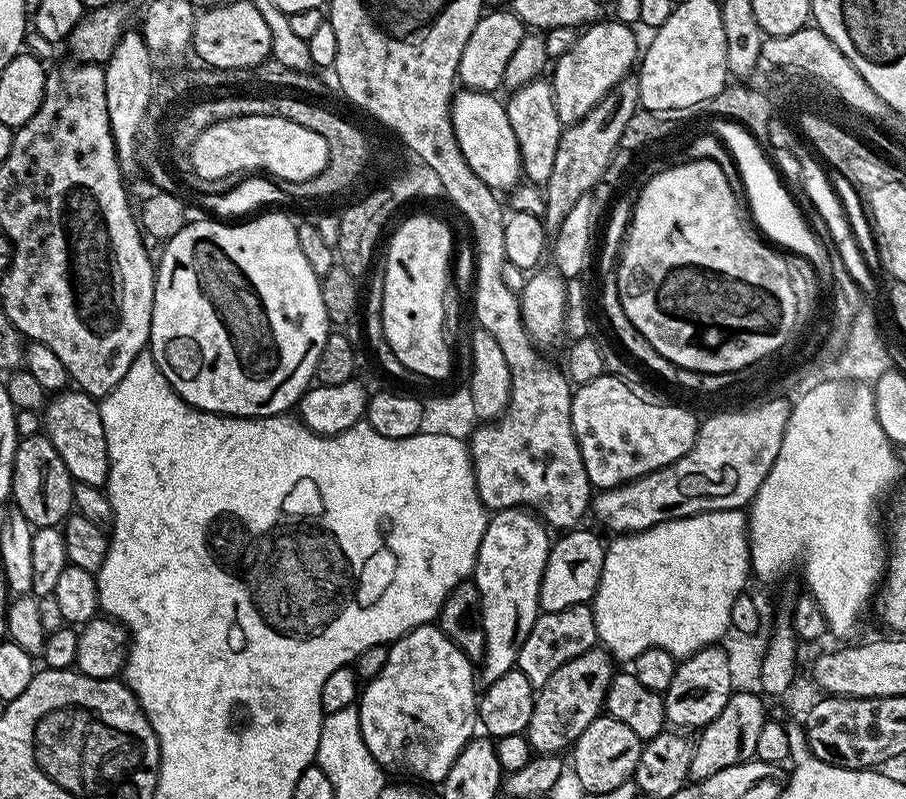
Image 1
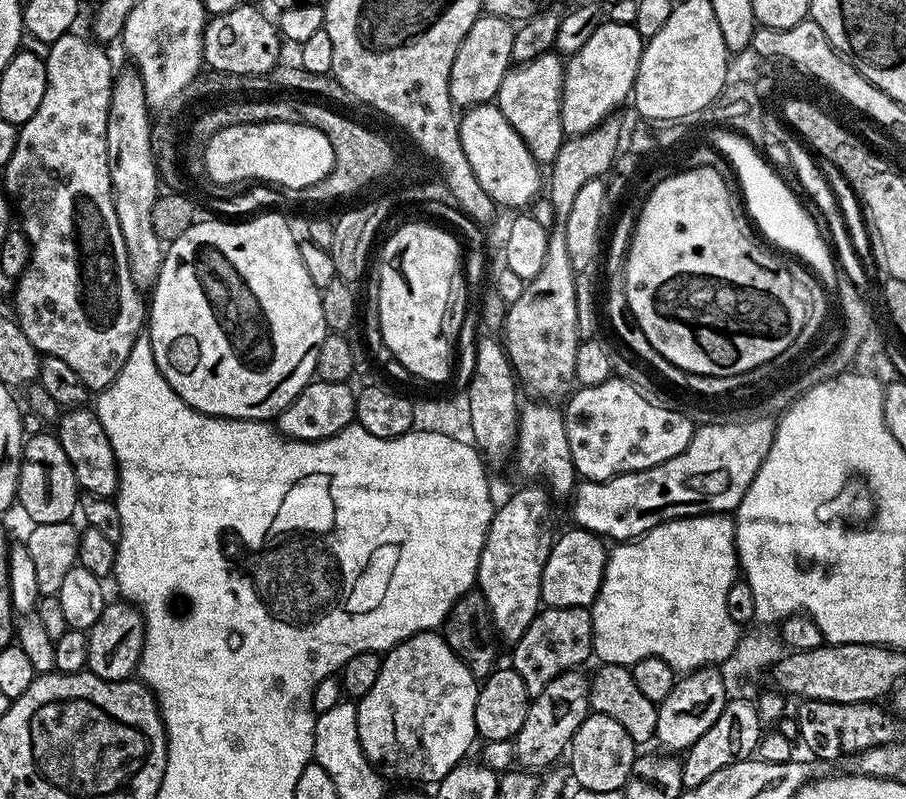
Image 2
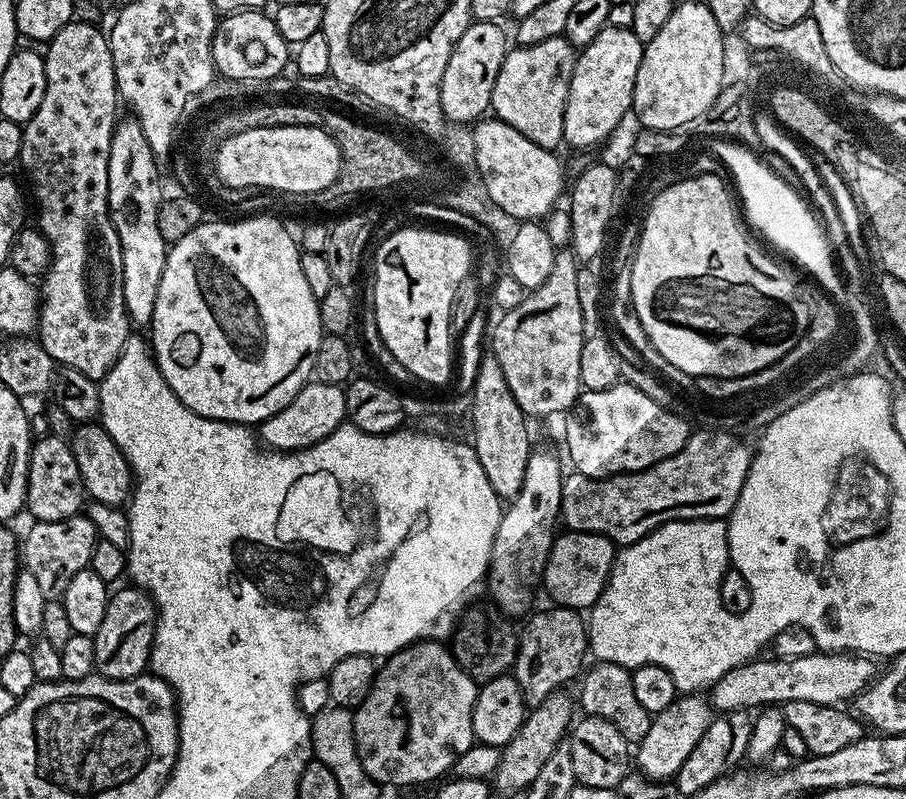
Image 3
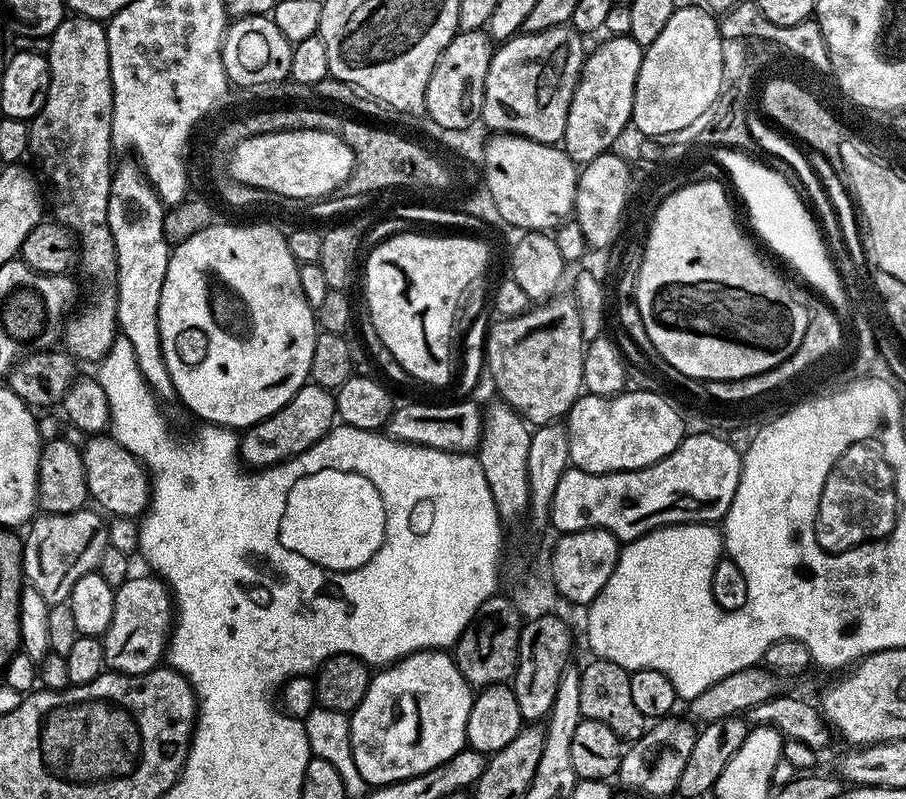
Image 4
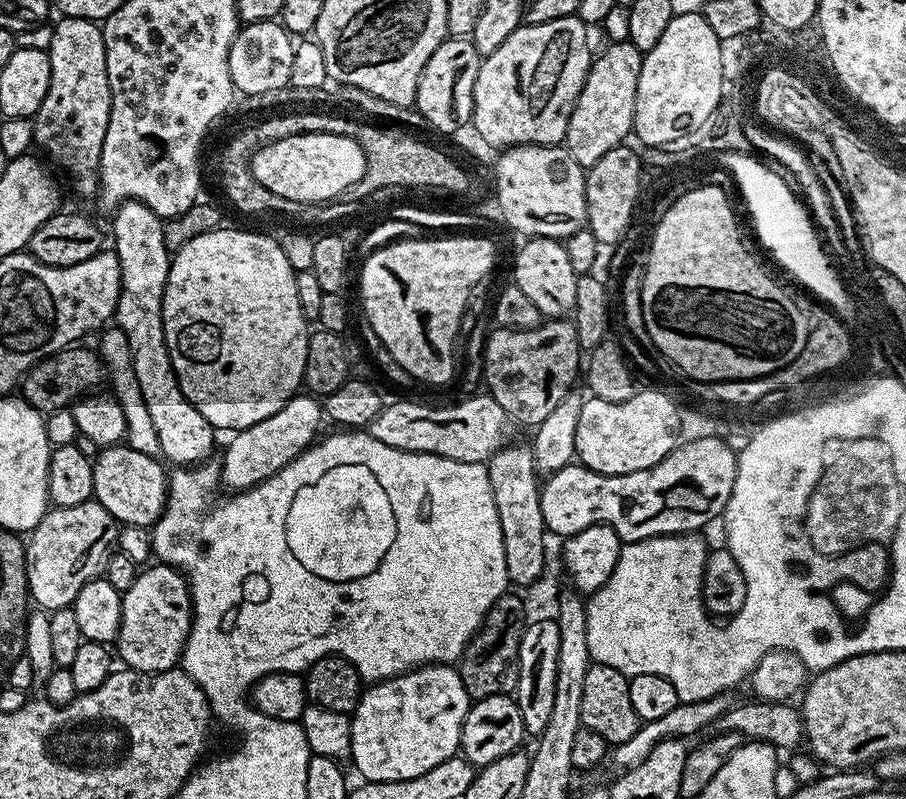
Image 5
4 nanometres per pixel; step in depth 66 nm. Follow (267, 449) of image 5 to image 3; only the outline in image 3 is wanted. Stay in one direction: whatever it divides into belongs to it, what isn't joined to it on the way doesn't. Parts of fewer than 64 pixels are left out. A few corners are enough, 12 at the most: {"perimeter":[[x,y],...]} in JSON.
{"perimeter":[[309,382],[258,426],[263,447],[297,452],[348,419],[339,384]]}

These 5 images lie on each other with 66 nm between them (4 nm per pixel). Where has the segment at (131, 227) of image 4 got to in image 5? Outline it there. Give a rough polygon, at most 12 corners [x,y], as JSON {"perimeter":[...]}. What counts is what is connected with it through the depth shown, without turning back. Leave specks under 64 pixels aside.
{"perimeter":[[123,201],[114,324],[159,455],[195,466],[217,433],[182,394],[164,333],[164,221]]}

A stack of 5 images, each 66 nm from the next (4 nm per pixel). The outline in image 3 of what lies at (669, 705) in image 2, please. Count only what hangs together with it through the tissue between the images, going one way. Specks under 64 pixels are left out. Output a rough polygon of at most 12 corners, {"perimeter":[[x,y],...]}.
{"perimeter":[[680,694],[634,752],[638,772],[671,781],[712,724],[712,701]]}

